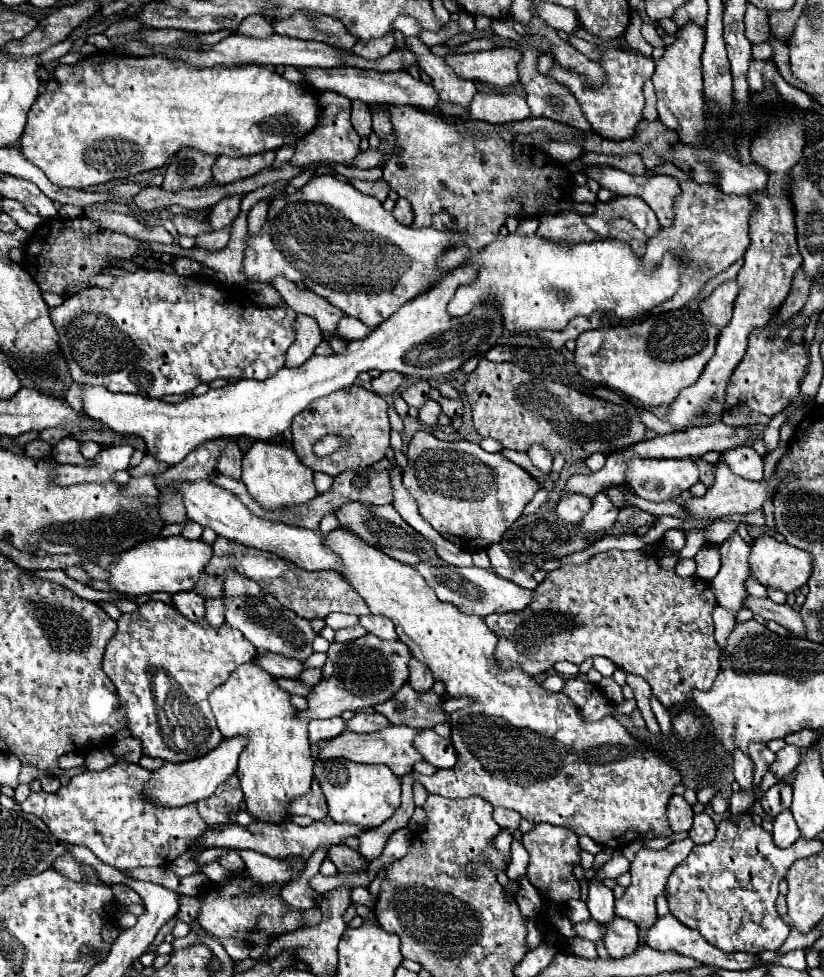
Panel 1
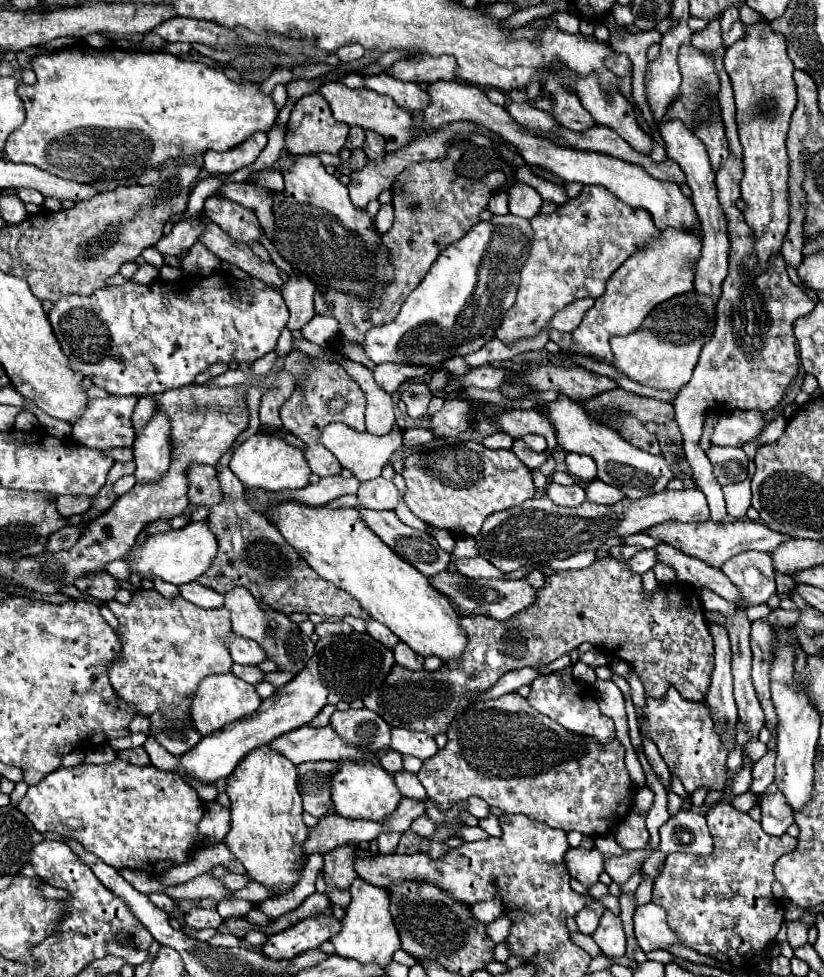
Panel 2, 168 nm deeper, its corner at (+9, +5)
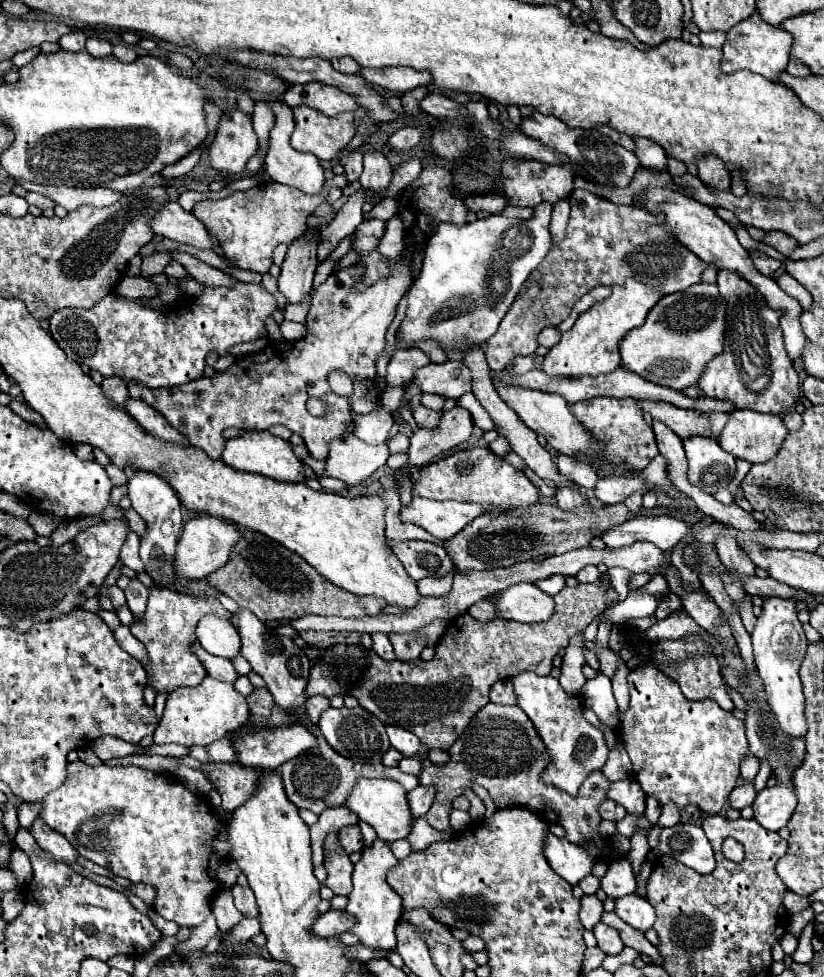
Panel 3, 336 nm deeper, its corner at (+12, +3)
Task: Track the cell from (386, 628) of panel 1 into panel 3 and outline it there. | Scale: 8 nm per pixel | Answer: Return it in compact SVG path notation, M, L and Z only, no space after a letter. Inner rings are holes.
M372 633L372 641L374 641L372 651L374 651L376 655L380 655L380 657L382 657L382 659L386 659L386 661L396 659L396 657L394 657L392 643L390 643L390 639L388 639L388 635L386 635L386 633Z

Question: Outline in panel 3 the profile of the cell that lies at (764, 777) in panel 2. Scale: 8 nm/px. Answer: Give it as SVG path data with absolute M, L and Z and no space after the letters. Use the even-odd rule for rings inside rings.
M744 783L744 785L736 787L736 789L730 793L730 799L728 799L728 801L730 801L730 807L734 807L734 809L740 811L740 809L752 805L754 797L756 797L754 785L752 785L752 783Z

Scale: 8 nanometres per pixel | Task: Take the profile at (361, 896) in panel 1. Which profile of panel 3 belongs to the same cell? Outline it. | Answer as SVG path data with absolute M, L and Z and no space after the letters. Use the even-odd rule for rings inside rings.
M376 839L370 847L364 847L362 859L354 865L354 873L352 873L354 889L348 895L350 901L348 901L346 911L356 917L356 925L350 931L360 939L362 945L372 947L372 949L392 951L396 947L394 929L402 917L402 899L386 881L388 871L396 865L398 865L398 859L390 851L388 843L382 839Z

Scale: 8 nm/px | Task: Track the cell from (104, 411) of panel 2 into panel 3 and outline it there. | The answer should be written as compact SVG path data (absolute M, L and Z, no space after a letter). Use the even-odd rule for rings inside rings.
M118 375L116 377L108 377L108 379L102 381L102 389L104 389L104 395L108 395L110 401L114 401L120 407L124 407L126 399L128 399L128 389L126 389L124 379L120 379Z

